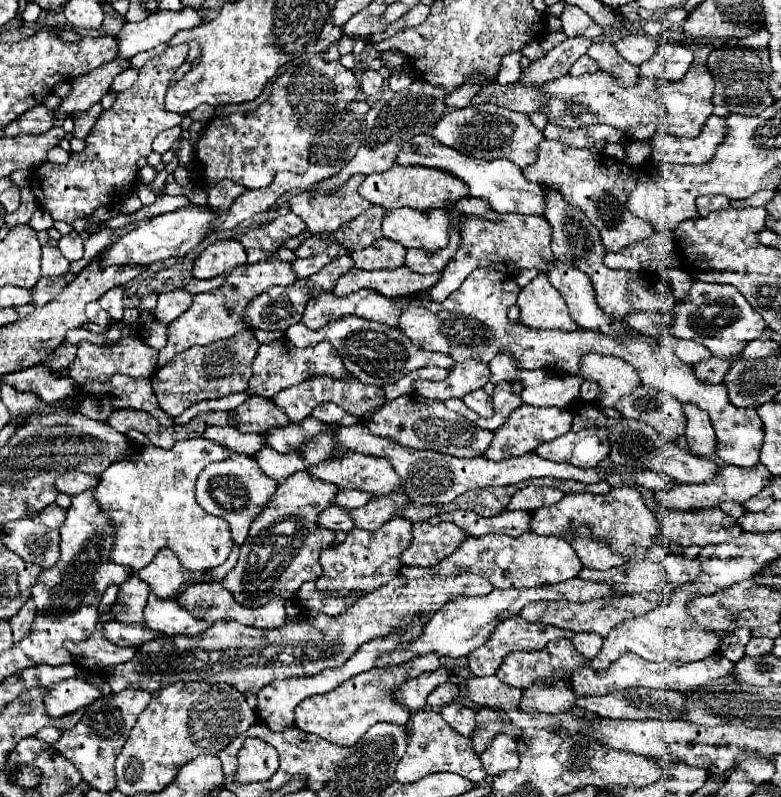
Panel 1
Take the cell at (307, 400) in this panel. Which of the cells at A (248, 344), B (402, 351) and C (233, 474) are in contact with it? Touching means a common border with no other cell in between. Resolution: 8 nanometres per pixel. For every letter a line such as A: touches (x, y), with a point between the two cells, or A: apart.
A: apart
B: touches (365, 382)
C: apart

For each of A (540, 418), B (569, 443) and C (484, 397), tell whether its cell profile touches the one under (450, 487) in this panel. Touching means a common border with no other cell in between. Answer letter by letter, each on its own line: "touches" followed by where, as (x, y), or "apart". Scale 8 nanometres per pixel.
A: touches (506, 458)
B: touches (563, 461)
C: apart

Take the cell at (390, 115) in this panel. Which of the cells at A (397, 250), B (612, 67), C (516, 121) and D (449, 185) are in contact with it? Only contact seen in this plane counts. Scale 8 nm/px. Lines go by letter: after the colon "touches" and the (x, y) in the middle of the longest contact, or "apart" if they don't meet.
A: apart
B: apart
C: touches (437, 122)
D: touches (380, 172)

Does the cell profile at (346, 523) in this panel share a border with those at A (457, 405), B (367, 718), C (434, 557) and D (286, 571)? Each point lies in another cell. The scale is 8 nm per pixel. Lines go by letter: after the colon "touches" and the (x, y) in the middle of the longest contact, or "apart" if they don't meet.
A: apart
B: apart
C: apart
D: touches (321, 524)

